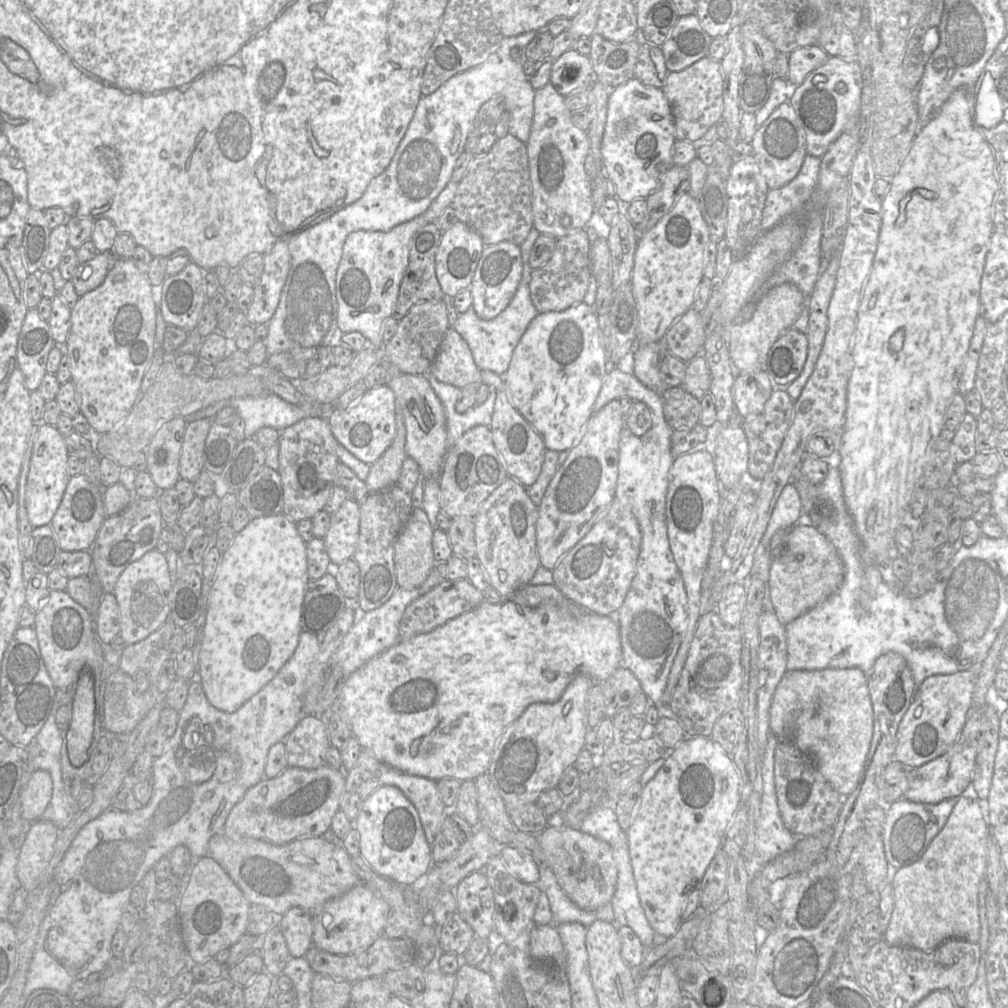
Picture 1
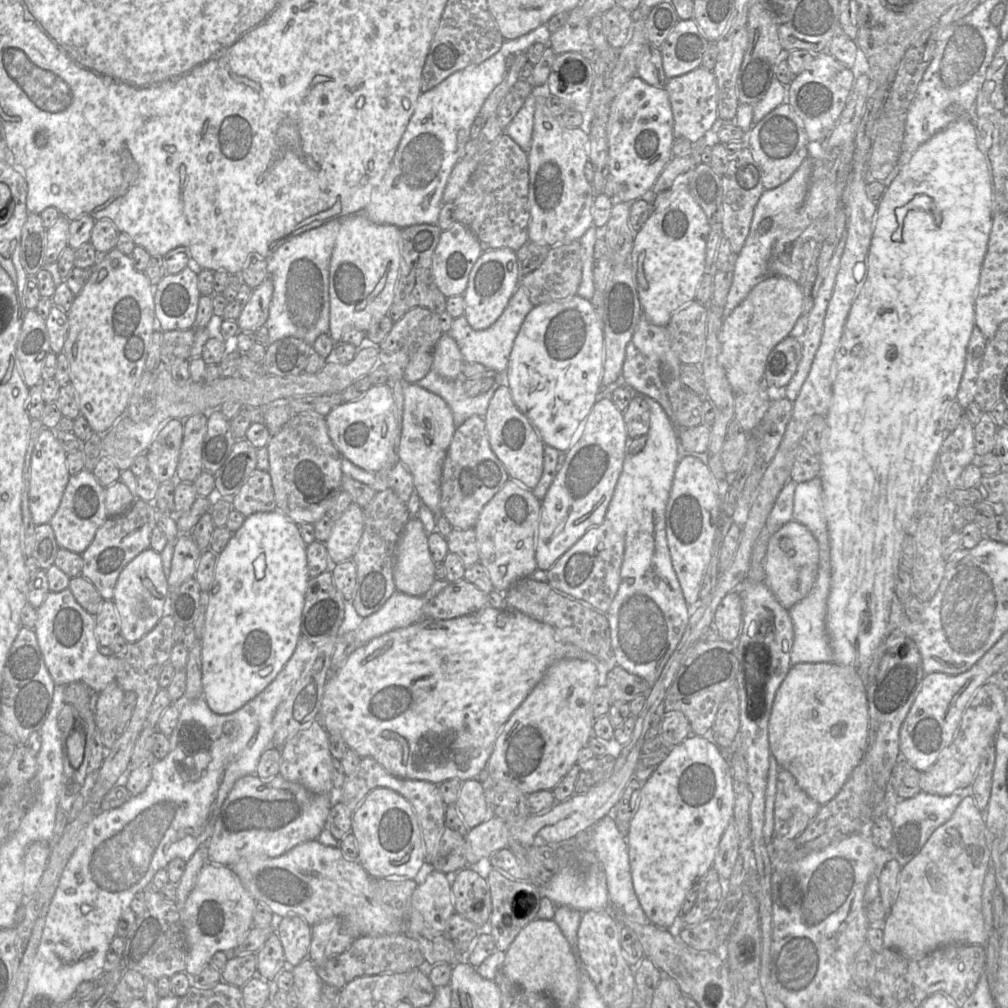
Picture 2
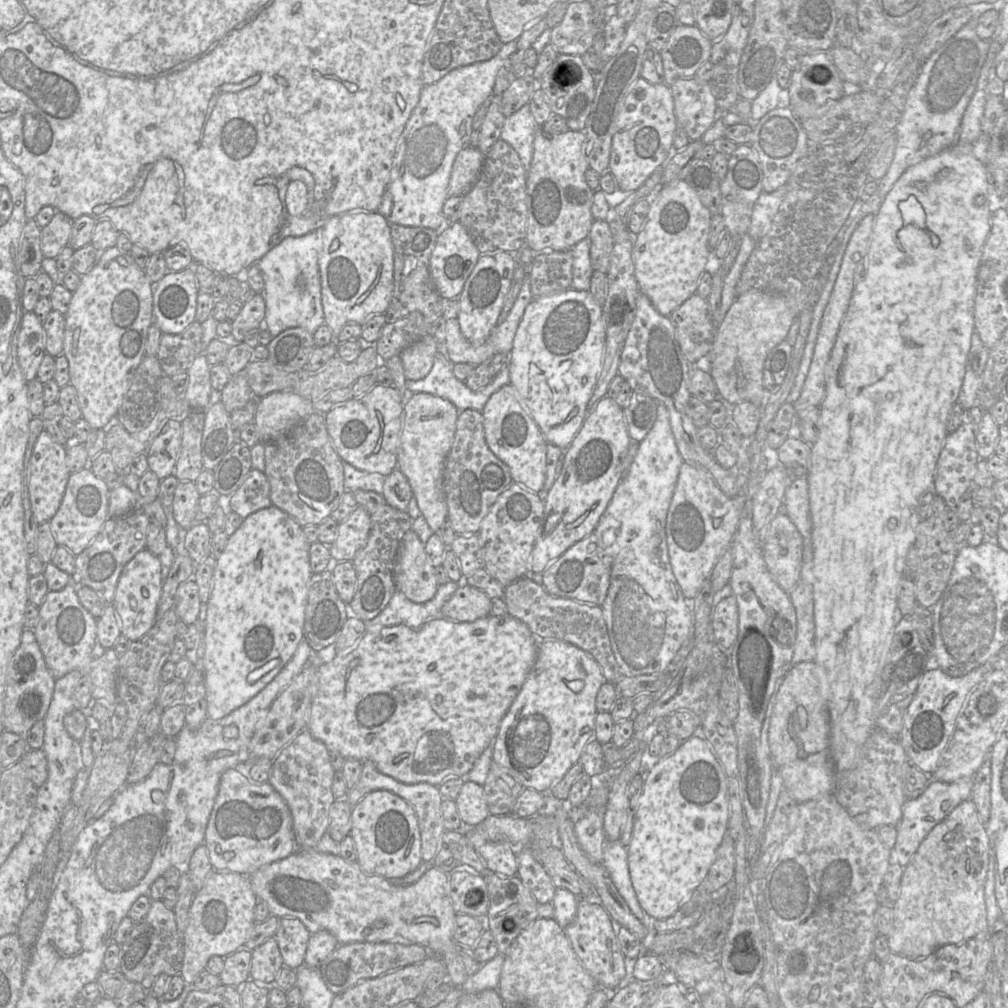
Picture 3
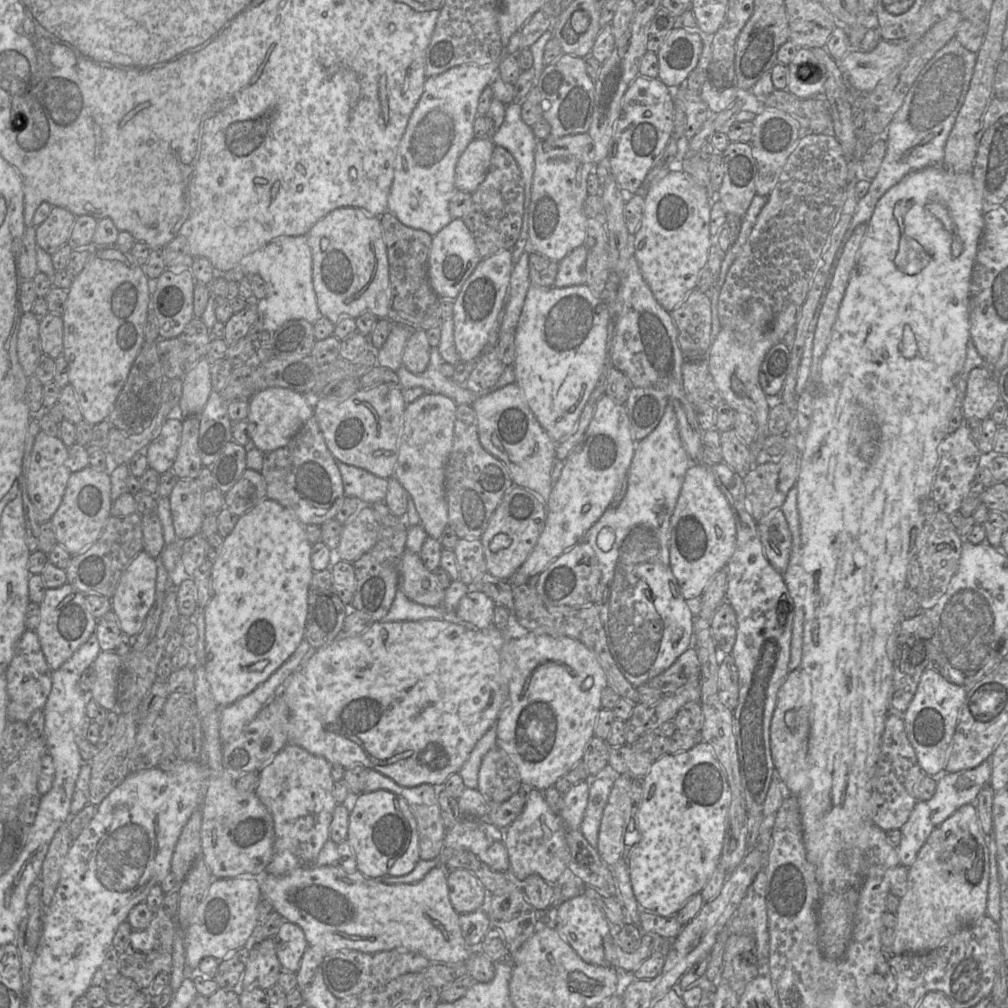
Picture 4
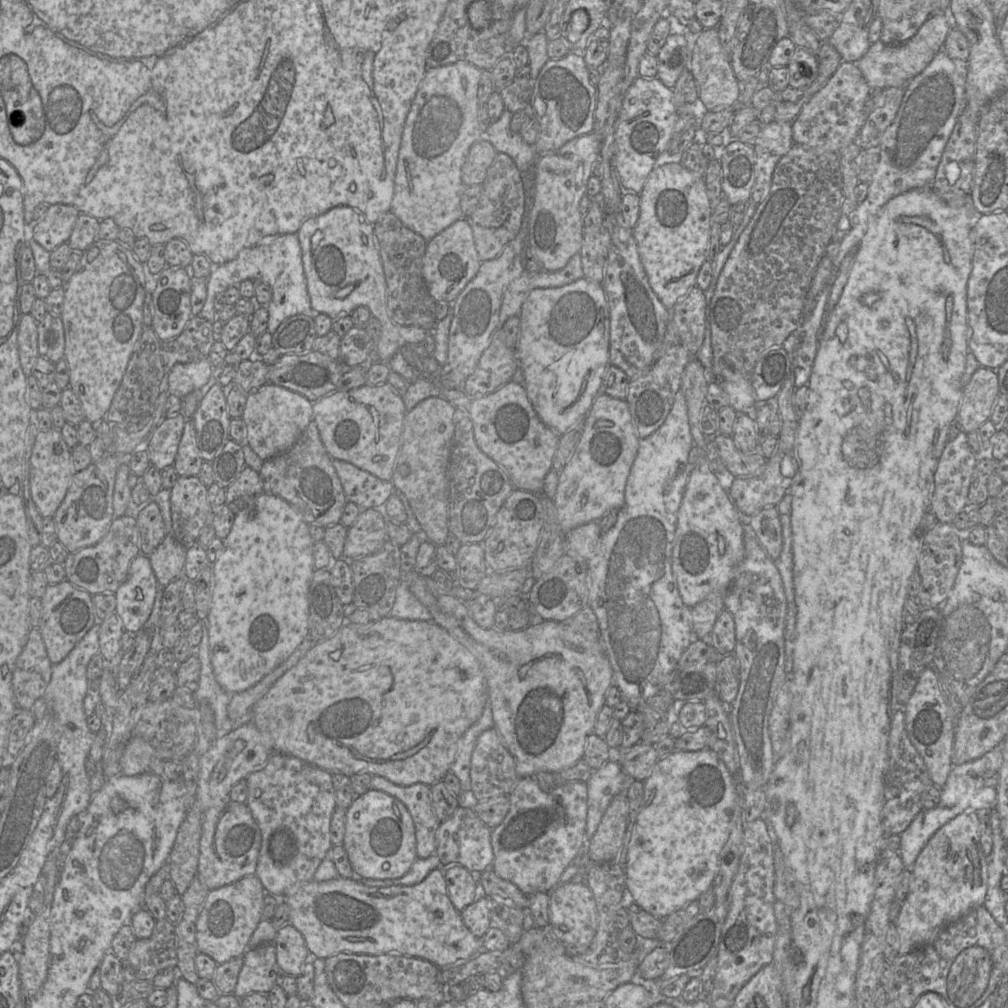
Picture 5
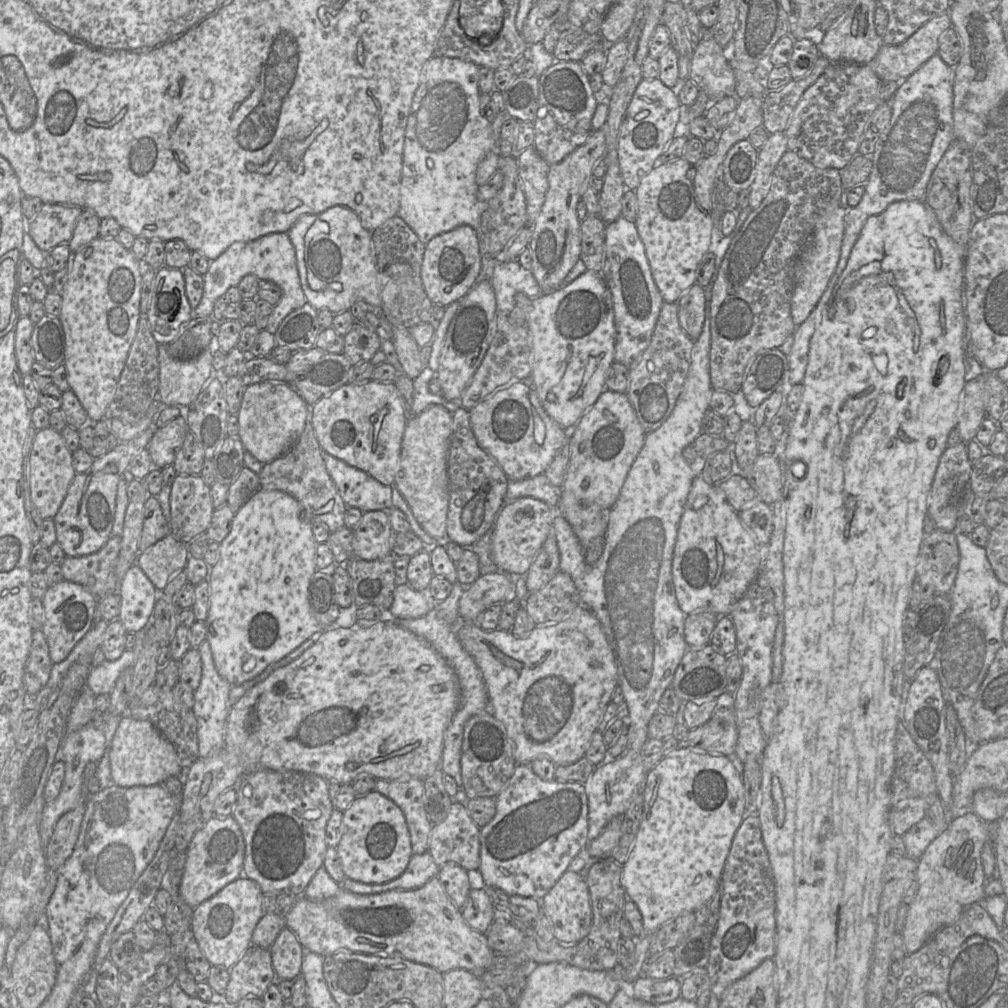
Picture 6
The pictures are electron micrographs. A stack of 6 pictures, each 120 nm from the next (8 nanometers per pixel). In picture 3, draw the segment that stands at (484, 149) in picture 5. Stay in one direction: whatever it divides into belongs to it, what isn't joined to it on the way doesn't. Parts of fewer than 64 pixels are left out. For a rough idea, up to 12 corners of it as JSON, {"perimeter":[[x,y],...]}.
{"perimeter":[[471,146],[457,154],[448,197],[462,197],[479,177],[485,154]]}

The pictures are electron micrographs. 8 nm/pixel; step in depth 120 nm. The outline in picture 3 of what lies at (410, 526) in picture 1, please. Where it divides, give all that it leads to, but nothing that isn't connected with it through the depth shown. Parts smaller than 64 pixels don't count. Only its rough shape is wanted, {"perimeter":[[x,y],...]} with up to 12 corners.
{"perimeter":[[410,529],[395,564],[395,585],[425,603],[439,583],[425,544]]}

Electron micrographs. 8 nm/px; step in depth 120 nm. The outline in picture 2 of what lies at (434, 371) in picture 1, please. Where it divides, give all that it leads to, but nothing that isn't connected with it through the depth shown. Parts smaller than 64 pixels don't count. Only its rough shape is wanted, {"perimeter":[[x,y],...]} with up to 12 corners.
{"perimeter":[[443,333],[433,349],[432,370],[462,378],[465,362],[454,338]]}

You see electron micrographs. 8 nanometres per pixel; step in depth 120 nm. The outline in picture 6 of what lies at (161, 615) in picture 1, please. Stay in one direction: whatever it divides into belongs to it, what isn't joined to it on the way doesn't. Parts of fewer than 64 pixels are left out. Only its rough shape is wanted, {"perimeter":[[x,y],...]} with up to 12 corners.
{"perimeter":[[136,563],[118,587],[127,632],[147,624],[161,591]]}

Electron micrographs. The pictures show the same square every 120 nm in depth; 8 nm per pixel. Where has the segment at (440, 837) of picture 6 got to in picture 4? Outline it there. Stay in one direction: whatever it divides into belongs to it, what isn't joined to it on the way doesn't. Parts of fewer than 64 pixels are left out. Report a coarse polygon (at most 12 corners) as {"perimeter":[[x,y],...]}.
{"perimeter":[[463,815],[446,830],[444,847],[468,850],[509,873],[504,830]]}

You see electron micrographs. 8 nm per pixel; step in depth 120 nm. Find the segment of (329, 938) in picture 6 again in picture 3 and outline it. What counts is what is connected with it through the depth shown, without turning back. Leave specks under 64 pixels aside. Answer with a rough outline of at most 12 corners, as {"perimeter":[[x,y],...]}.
{"perimeter":[[316,849],[249,875],[271,915],[413,943],[466,981],[447,873],[396,885]]}

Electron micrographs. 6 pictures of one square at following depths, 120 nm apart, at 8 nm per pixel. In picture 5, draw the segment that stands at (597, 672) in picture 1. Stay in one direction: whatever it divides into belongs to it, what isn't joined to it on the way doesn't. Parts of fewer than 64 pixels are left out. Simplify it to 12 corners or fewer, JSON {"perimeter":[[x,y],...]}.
{"perimeter":[[433,621],[315,643],[252,708],[273,752],[443,780],[482,715]]}

